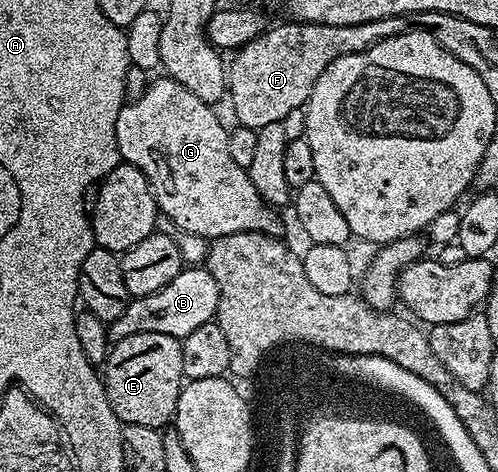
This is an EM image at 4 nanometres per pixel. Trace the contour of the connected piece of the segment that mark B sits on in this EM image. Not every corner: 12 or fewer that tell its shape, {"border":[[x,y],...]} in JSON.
{"border":[[185,267],[166,287],[131,298],[107,326],[118,342],[183,339],[215,318],[218,283]]}

